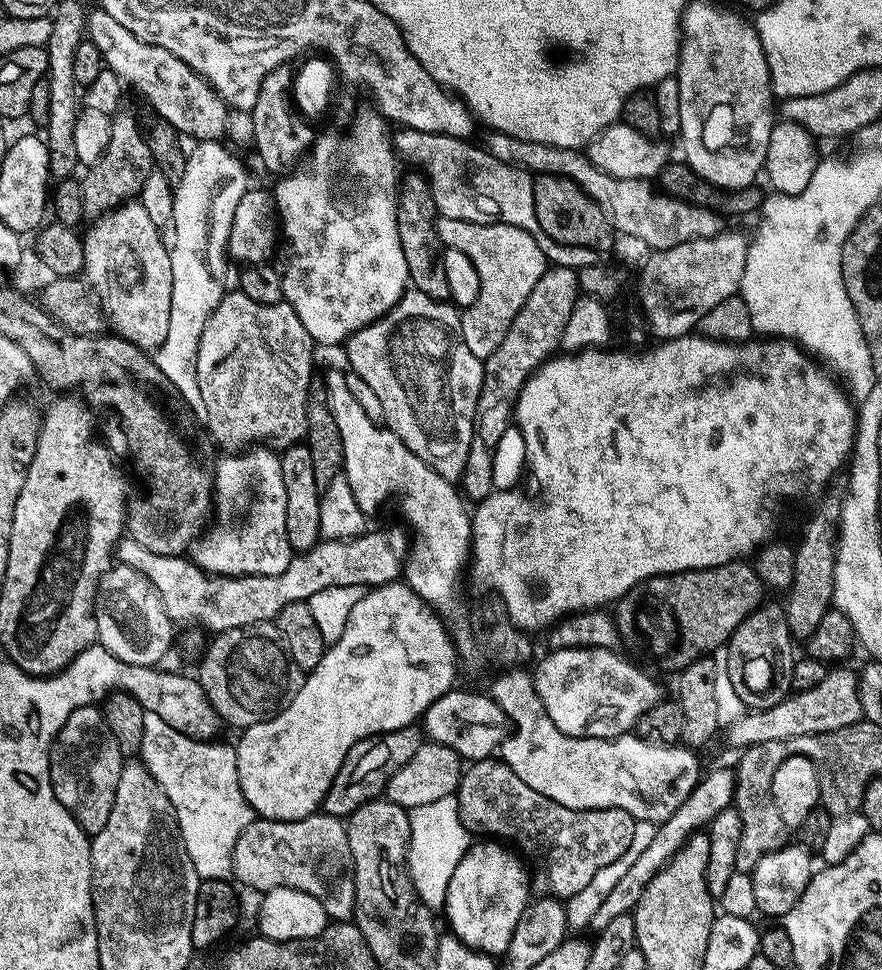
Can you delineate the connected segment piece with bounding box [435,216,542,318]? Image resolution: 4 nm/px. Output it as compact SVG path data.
M440 216L435 221L435 227L439 243L444 248L462 250L462 254L466 254L466 258L474 262L478 278L484 276L484 280L500 280L500 276L504 276L504 292L512 296L512 317L518 318L518 310L522 310L526 298L530 298L530 290L534 290L534 286L538 286L538 278L542 278L540 273L542 250L531 233L518 226L500 223L475 224L445 216Z

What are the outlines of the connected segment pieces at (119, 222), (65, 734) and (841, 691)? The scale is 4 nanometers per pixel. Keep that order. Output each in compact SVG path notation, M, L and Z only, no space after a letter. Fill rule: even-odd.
M139 202L119 204L109 212L97 215L96 221L84 232L85 262L82 271L96 299L107 300L161 300L160 304L108 304L103 305L103 313L107 319L107 327L115 335L129 340L134 346L145 350L156 350L164 343L170 321L170 306L166 303L171 298L171 254L169 245L162 237L161 229L150 222L150 214L146 214L146 206Z
M89 706L74 710L62 727L58 730L55 740L52 742L52 750L48 753L48 769L50 770L50 782L58 802L70 810L70 814L82 826L82 830L94 837L106 826L110 818L110 810L116 801L118 790L118 778L122 774L125 757L122 755L118 742L114 742L114 734L104 721L104 713L99 707Z
M844 666L833 667L826 674L826 678L822 678L818 686L810 686L810 690L792 692L769 708L748 710L737 715L733 724L726 728L729 746L736 748L735 750L743 750L762 742L782 742L799 736L818 736L858 723L864 714L858 694L860 681L855 671L840 667Z

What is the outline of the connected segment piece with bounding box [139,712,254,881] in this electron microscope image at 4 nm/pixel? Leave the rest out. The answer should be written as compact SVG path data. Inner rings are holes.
M144 713L144 733L139 755L149 774L162 786L174 806L180 837L201 881L219 880L230 872L235 843L254 819L251 806L240 789L236 749L231 743L194 740L179 728L166 726L158 714Z

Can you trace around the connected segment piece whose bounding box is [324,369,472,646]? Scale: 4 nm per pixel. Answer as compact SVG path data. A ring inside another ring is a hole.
M339 370L330 371L324 378L326 400L334 414L335 425L342 437L343 464L342 474L353 491L354 500L358 502L360 509L365 514L372 514L380 508L392 496L398 496L400 502L400 512L404 515L404 520L416 531L415 543L411 545L408 558L404 561L402 573L403 583L409 584L428 605L433 612L444 622L444 627L448 629L453 641L457 645L463 646L470 640L470 615L468 608L464 605L464 584L460 579L465 579L466 569L470 564L470 553L472 550L472 518L469 505L459 489L449 480L442 478L432 467L427 466L423 459L416 454L387 425L378 423L366 414L354 394L350 393L350 388L346 386L344 372Z

